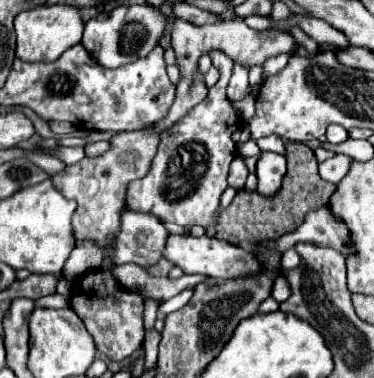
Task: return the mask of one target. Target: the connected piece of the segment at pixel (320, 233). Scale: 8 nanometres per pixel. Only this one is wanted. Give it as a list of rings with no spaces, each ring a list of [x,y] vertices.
[[[317,209],[317,211],[309,213],[297,231],[285,235],[285,237],[279,237],[277,241],[261,241],[259,249],[267,249],[267,245],[273,245],[273,249],[287,251],[287,249],[295,247],[295,243],[299,243],[299,241],[309,241],[319,247],[337,249],[345,257],[349,257],[353,253],[353,239],[349,235],[347,225],[343,221],[339,221],[329,209]]]

